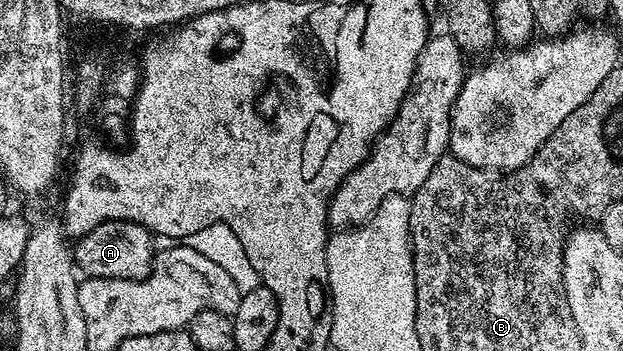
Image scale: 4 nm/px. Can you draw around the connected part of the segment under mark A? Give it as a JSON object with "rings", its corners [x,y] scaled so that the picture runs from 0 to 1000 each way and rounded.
{"rings":[[[175,627],[141,667],[124,675],[116,707],[116,738],[133,789],[186,792],[188,798],[230,798],[250,726],[249,675],[231,644],[210,627]]]}

